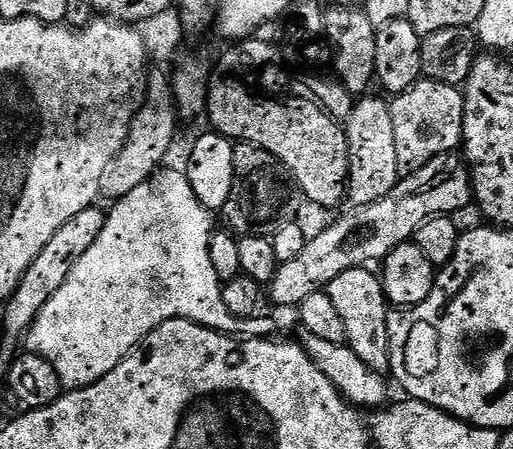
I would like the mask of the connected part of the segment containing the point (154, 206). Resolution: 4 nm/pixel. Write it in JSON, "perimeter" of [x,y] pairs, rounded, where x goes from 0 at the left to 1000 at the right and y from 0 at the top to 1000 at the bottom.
{"perimeter":[[[353,374],[322,376],[216,454],[222,459],[207,474],[203,514],[195,514],[187,541],[148,577],[148,595],[133,604],[117,648],[86,675],[66,726],[47,753],[53,780],[78,788],[109,817],[109,835],[117,835],[131,869],[160,866],[211,835],[211,826],[267,777],[298,733],[339,706],[405,731],[425,724],[425,742],[437,733],[462,733],[456,751],[464,755],[524,753],[532,744],[526,742],[534,733],[532,719],[513,702],[493,710],[462,706],[437,684],[435,628],[427,626],[409,575],[409,530],[421,510],[419,477],[382,443],[374,408],[366,408]]]}

